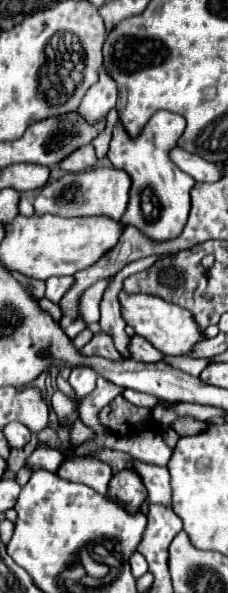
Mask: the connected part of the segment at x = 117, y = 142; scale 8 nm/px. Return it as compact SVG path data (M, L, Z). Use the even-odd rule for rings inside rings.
M166 110L157 111L137 136L131 136L127 130L123 130L121 120L113 126L109 160L117 170L125 170L133 178L133 186L129 190L129 206L121 222L137 226L143 234L159 242L175 238L183 230L191 206L189 192L193 190L195 182L189 178L189 174L177 170L177 166L169 162L169 150L177 146L183 130L185 118Z

